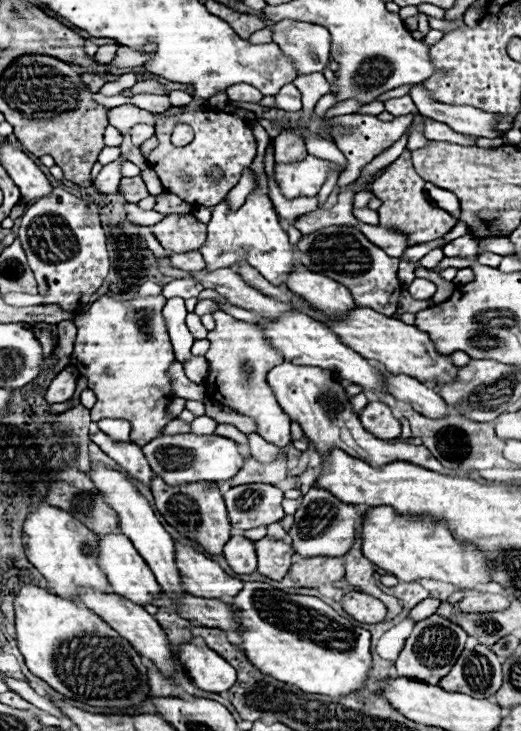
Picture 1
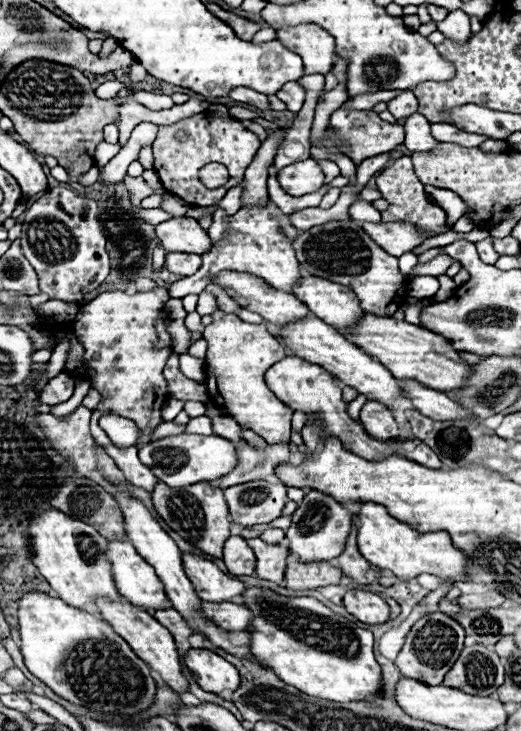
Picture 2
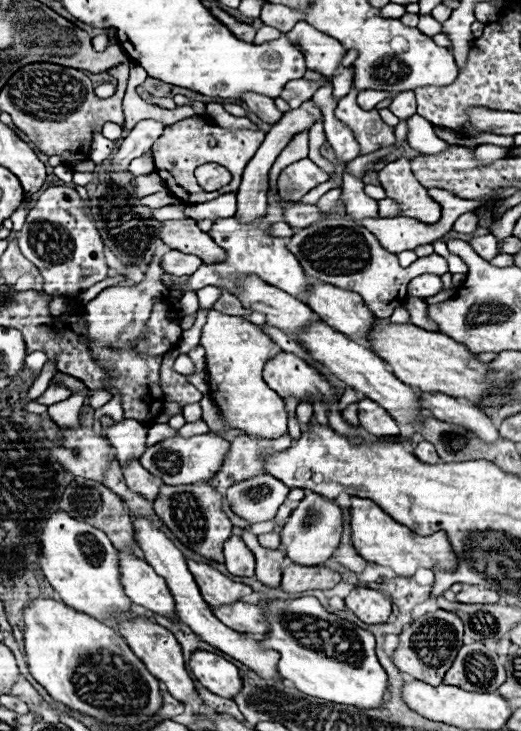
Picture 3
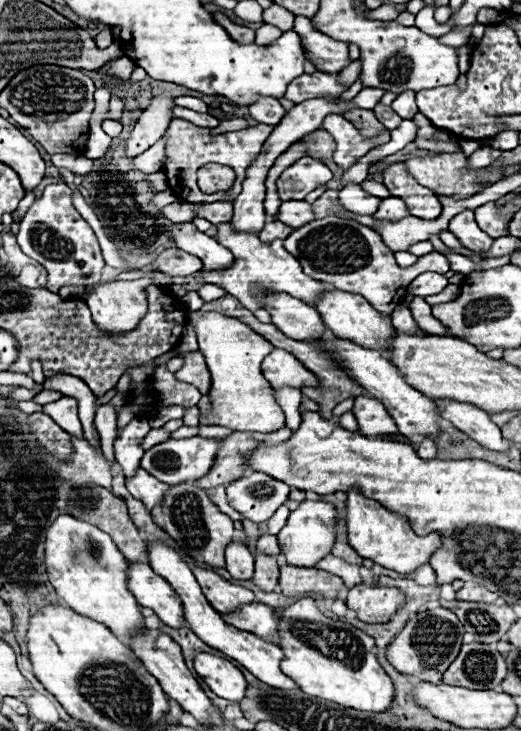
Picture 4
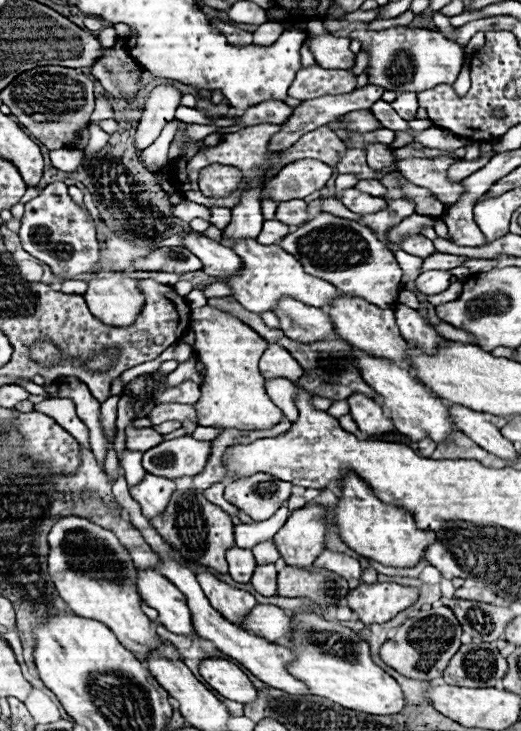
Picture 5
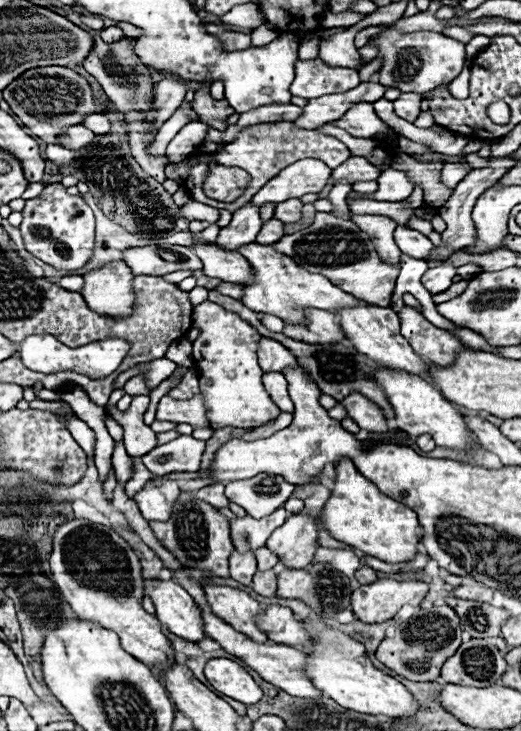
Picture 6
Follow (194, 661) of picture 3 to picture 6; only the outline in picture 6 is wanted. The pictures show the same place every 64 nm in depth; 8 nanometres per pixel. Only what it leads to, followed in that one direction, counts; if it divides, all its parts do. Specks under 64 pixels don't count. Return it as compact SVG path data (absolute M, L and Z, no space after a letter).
M212 658L204 668L204 676L220 694L230 696L246 706L252 706L262 698L262 690L254 678L228 658Z

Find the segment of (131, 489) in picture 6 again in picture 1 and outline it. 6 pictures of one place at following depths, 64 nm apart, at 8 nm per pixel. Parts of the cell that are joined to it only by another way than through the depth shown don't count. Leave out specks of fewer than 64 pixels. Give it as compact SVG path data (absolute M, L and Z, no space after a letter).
M102 418L98 420L98 426L102 432L106 432L110 438L118 440L118 442L130 442L130 432L132 432L132 424L126 420L110 420L110 418Z

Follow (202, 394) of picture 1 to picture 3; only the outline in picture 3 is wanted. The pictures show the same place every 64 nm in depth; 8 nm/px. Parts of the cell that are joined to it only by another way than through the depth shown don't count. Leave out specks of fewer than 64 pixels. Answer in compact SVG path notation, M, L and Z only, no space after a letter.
M178 350L166 352L164 356L168 356L168 358L164 358L162 366L160 366L160 388L162 388L164 400L166 402L178 402L180 406L200 402L202 394L182 374L178 374L178 372L172 370L172 360L178 354L180 354Z

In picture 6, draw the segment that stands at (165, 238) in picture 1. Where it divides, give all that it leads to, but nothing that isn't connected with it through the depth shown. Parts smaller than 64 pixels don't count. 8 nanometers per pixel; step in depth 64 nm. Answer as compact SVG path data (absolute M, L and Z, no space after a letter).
M200 242L194 246L196 254L204 262L204 274L210 278L220 278L222 282L250 284L254 282L252 266L238 252L226 252L214 244Z

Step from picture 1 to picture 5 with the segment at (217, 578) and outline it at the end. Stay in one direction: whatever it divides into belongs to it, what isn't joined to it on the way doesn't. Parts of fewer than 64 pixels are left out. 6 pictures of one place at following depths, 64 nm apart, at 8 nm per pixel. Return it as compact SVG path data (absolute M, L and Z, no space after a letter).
M208 572L198 574L198 582L200 582L204 594L208 596L212 608L216 608L228 622L232 622L240 628L242 628L242 620L246 618L246 614L258 604L250 592L232 588L232 586L216 580Z

